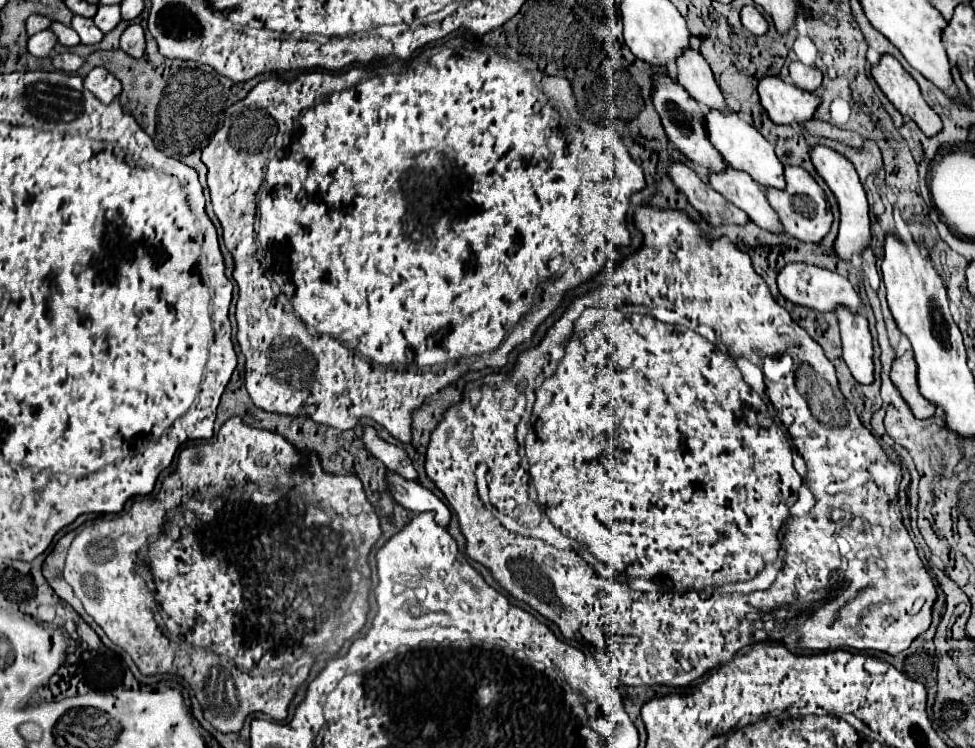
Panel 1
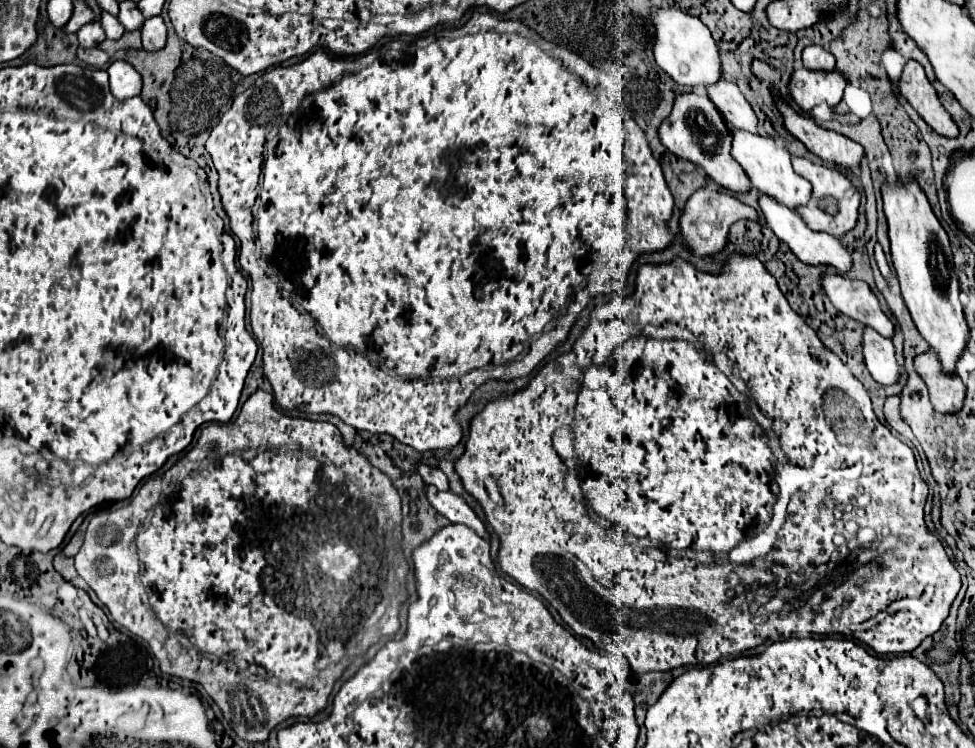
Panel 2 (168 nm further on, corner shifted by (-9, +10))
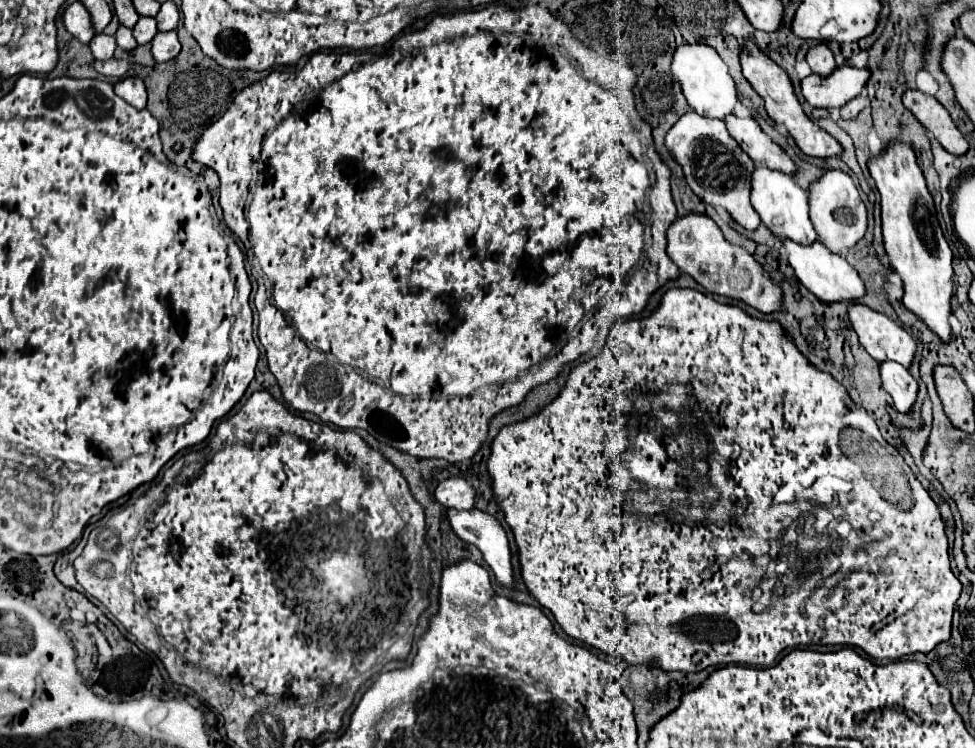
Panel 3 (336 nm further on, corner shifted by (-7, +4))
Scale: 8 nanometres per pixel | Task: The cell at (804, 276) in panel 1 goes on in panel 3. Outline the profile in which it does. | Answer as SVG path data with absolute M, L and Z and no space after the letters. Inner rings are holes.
M853 305L849 309L849 319L859 335L865 351L877 361L895 361L905 369L911 367L917 341L903 331L903 327L891 321L883 313L875 313L865 305Z

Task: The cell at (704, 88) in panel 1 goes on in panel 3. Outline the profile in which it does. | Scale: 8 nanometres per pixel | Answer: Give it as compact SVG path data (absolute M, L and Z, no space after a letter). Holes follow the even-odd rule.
M729 115L727 129L731 137L741 145L741 149L759 165L765 165L775 171L783 171L787 175L795 175L799 167L793 163L793 159L775 143L771 141L763 129L757 125L753 117L737 117Z

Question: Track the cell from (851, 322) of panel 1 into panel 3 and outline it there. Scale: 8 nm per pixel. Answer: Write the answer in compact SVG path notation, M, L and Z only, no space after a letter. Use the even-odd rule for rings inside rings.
M887 361L881 363L881 379L883 379L883 389L893 397L897 411L909 415L917 401L917 391L919 391L919 385L911 377L911 373L899 363Z

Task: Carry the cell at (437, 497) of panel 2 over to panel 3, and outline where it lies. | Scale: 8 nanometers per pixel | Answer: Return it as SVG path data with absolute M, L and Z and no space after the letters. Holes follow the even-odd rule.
M449 509L447 513L449 517L449 523L453 527L453 531L465 541L465 543L471 543L475 545L485 563L493 569L495 577L497 577L497 583L503 587L503 589L515 589L515 571L513 571L513 565L511 565L511 549L509 549L509 539L507 539L507 533L505 529L501 527L501 523L489 515L489 513L483 513L483 511L457 511L457 509Z

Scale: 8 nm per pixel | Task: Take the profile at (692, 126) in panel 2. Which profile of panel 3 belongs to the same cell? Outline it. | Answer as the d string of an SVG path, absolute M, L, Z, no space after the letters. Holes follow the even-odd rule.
M689 111L669 129L665 143L671 155L683 167L687 185L703 203L713 205L715 209L725 209L731 219L747 231L755 231L761 225L759 213L749 201L751 171L755 171L755 165L739 147L739 143L735 143L735 139L729 135L723 121L701 117L695 111Z

